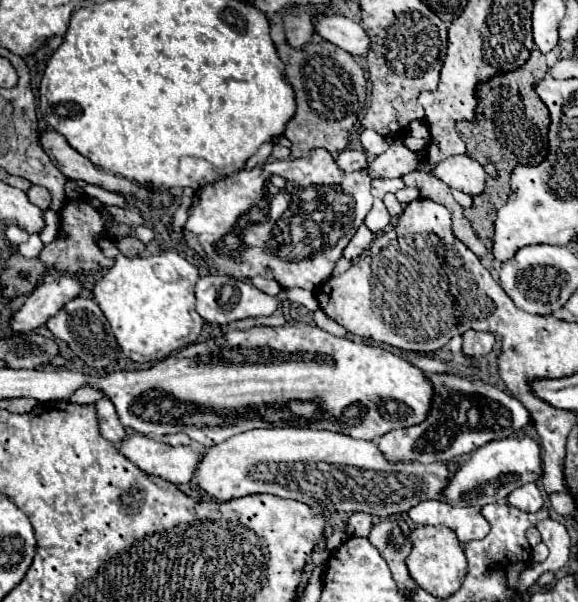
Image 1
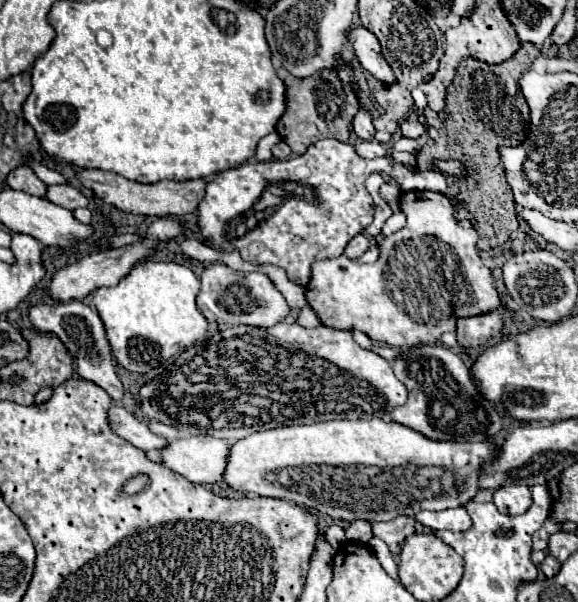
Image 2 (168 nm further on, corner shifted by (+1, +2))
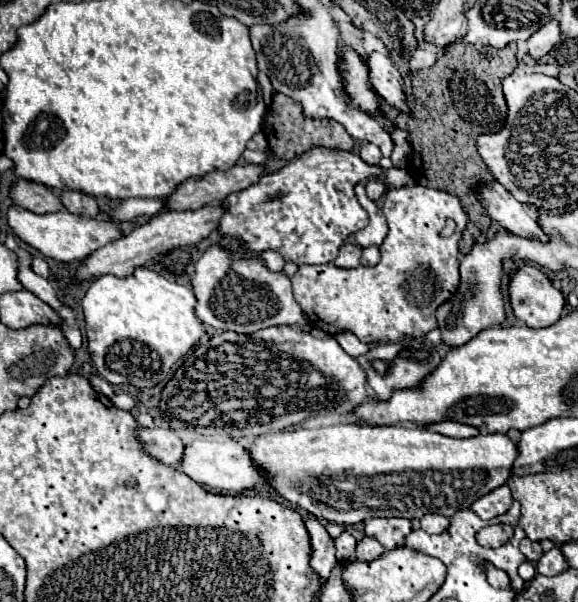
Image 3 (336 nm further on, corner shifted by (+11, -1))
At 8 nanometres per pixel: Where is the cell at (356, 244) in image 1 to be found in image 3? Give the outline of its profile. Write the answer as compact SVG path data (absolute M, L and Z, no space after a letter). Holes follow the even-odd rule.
M346 242L342 248L340 248L340 254L338 258L334 260L336 266L340 268L356 268L360 264L360 246L358 244L352 244L352 242Z

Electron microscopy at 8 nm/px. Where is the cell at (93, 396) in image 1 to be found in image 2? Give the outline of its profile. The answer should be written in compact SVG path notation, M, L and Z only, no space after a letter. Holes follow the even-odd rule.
M68 301L68 303L52 303L52 305L34 305L28 309L28 319L30 323L42 331L42 333L54 333L60 337L60 341L66 345L66 349L72 353L72 357L78 363L78 375L82 379L94 381L96 385L100 385L112 399L116 405L120 405L122 401L122 383L114 371L114 357L110 351L110 345L106 341L106 331L104 331L104 323L98 317L96 311L92 311L86 303L82 301Z

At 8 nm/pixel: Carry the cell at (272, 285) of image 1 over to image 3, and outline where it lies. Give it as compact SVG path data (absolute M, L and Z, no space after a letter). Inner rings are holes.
M274 250L258 252L258 256L254 256L254 258L258 258L260 262L264 262L264 266L266 266L268 270L272 270L272 272L280 272L280 270L284 268L284 260L282 260L282 256L280 256L278 252L274 252Z

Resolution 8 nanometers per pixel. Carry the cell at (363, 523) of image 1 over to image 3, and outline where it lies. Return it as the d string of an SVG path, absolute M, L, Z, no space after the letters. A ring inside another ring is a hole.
M342 532L336 540L334 540L334 546L336 546L336 558L340 562L348 562L348 560L356 560L356 538L350 534L350 532Z

